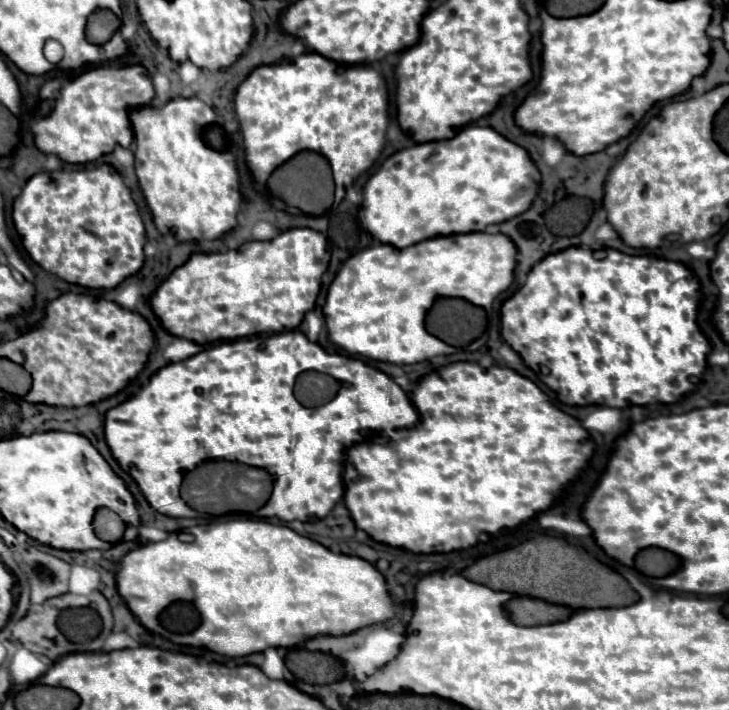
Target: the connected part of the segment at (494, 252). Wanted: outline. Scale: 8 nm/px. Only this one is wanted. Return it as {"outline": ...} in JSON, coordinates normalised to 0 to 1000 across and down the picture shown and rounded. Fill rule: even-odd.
{"outline":[[[636,328],[636,331],[612,331],[612,334],[604,331],[604,334],[584,337],[584,339],[573,342],[573,345],[557,348],[557,351],[543,351],[540,345],[510,345],[510,348],[499,351],[497,356],[488,356],[486,362],[480,362],[480,368],[475,368],[475,373],[469,373],[469,379],[464,382],[461,393],[455,396],[455,401],[450,407],[450,438],[447,438],[447,430],[444,430],[444,444],[450,444],[447,458],[450,458],[450,466],[453,466],[453,477],[464,489],[477,494],[480,500],[494,500],[494,503],[502,503],[502,506],[510,506],[510,508],[532,508],[532,511],[546,511],[546,514],[576,511],[576,508],[584,508],[584,506],[593,506],[593,503],[601,503],[601,500],[617,500],[617,497],[626,494],[623,489],[645,486],[650,477],[656,477],[667,466],[669,449],[667,449],[667,438],[664,435],[672,435],[678,421],[702,401],[702,396],[705,396],[705,376],[708,376],[708,356],[711,356],[711,351],[708,351],[705,339],[700,334],[694,334],[691,328]],[[598,418],[606,418],[606,421],[601,421],[595,427],[595,435],[590,435],[593,424]]]}

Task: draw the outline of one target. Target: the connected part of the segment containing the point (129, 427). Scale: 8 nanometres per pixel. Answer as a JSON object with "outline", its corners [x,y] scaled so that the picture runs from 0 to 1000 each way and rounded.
{"outline":[[[390,466],[390,469],[370,472],[370,475],[340,475],[340,477],[299,483],[299,486],[291,486],[291,489],[274,494],[272,500],[258,503],[247,511],[228,514],[181,562],[170,565],[167,570],[162,570],[145,582],[145,621],[159,644],[159,649],[165,652],[165,658],[184,672],[184,677],[189,680],[189,686],[198,694],[198,700],[203,703],[203,708],[214,720],[219,720],[230,728],[269,728],[272,725],[247,700],[247,683],[252,675],[252,663],[261,663],[263,658],[269,658],[272,652],[277,652],[283,646],[310,646],[310,649],[332,649],[337,655],[359,658],[376,672],[376,694],[373,694],[370,706],[351,723],[354,728],[359,728],[359,731],[381,728],[387,734],[403,734],[403,731],[436,734],[436,731],[444,731],[455,720],[455,714],[464,706],[469,706],[469,700],[472,700],[472,680],[469,680],[472,635],[477,630],[483,630],[486,624],[497,621],[502,607],[524,607],[524,604],[532,604],[535,596],[543,596],[543,604],[562,604],[576,596],[576,585],[573,585],[571,573],[565,570],[560,554],[549,542],[543,542],[538,531],[532,531],[521,520],[499,511],[497,506],[475,503],[466,497],[458,497],[458,500],[447,497],[436,483],[422,480],[422,475],[414,466]]]}

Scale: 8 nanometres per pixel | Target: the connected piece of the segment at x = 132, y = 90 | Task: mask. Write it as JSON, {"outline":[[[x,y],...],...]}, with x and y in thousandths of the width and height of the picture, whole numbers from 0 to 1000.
{"outline":[[[195,92],[134,94],[102,111],[69,111],[55,125],[55,134],[69,134],[74,154],[71,142],[55,145],[55,162],[69,162],[44,173],[49,207],[60,215],[80,218],[91,230],[121,230],[154,215],[162,204],[178,207],[184,199],[178,156],[209,145],[211,120],[200,94]]]}

